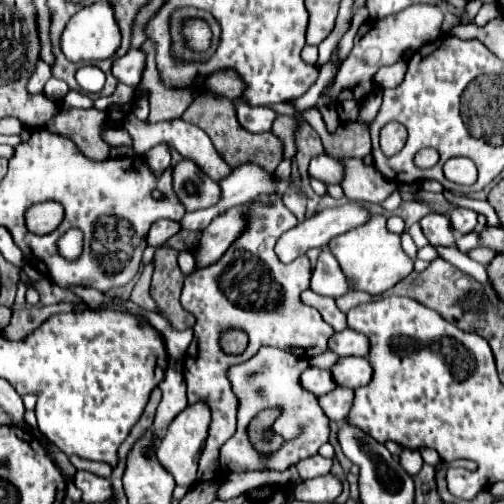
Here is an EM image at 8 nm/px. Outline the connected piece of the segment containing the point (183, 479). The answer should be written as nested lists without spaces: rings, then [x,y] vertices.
[[[205,404],[187,406],[167,428],[167,434],[161,438],[157,446],[157,460],[163,464],[163,468],[175,478],[179,486],[193,486],[197,476],[197,460],[199,452],[203,448],[203,440],[207,436],[207,424],[211,420],[211,412]]]

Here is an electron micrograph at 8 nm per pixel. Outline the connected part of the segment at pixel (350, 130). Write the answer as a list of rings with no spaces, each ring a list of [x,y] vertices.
[[[359,122],[341,124],[335,134],[329,134],[325,128],[321,128],[319,136],[323,140],[325,152],[335,160],[363,158],[365,154],[371,154],[369,130]]]

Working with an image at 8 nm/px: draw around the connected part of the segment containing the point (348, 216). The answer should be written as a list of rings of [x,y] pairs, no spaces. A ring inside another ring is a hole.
[[[345,202],[343,206],[337,206],[337,208],[327,208],[327,210],[321,210],[317,212],[313,218],[307,218],[305,222],[297,224],[295,228],[291,228],[289,232],[285,232],[281,238],[279,238],[279,244],[275,246],[277,254],[279,254],[279,260],[289,264],[293,262],[297,256],[305,254],[307,250],[311,248],[325,248],[335,236],[339,234],[345,234],[353,228],[359,228],[363,226],[367,220],[369,220],[369,210],[363,206],[363,204],[357,204],[357,202]]]

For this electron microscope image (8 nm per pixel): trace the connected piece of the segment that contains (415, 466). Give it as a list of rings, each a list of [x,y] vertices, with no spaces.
[[[403,450],[401,452],[401,464],[403,464],[403,468],[413,476],[413,474],[417,474],[419,470],[421,470],[421,466],[423,466],[423,458],[421,458],[421,452],[419,450]]]

